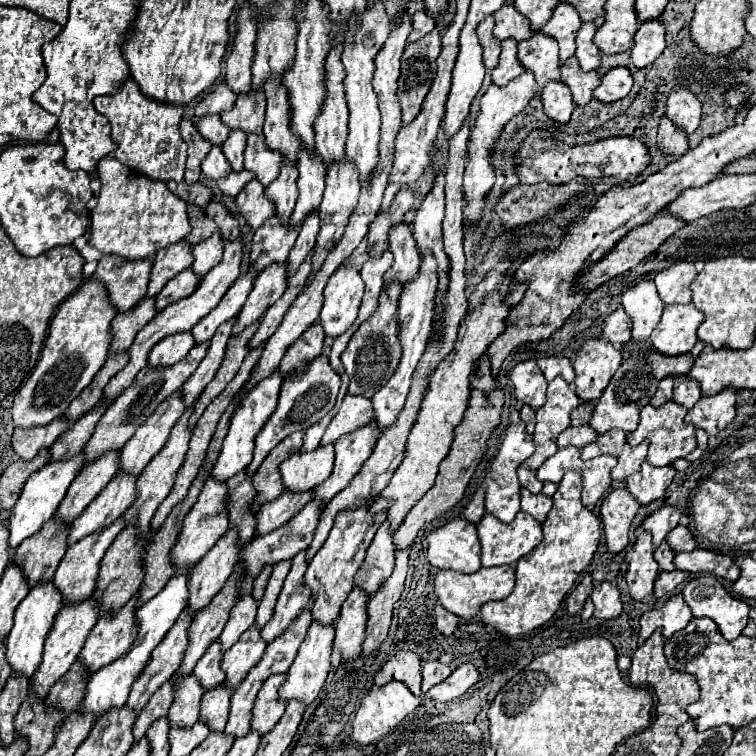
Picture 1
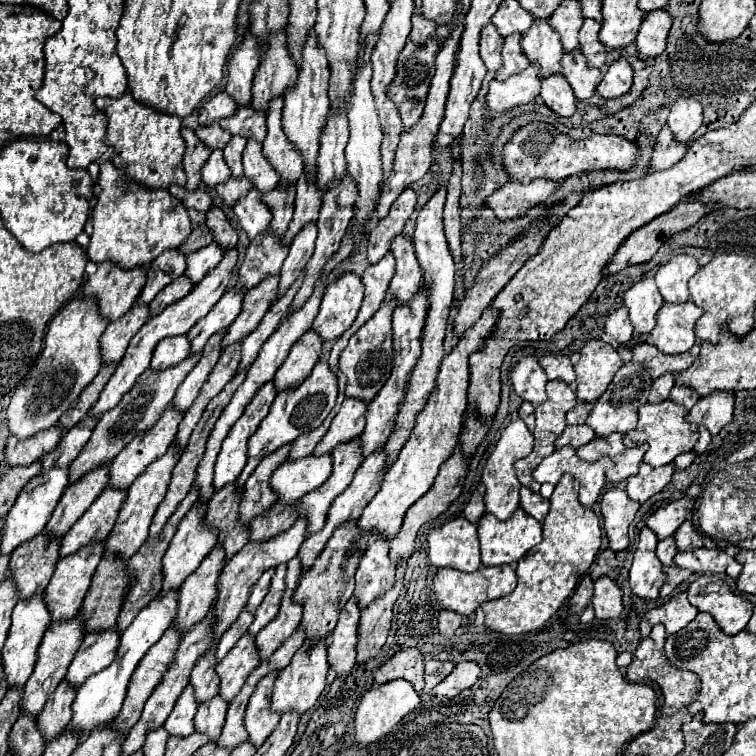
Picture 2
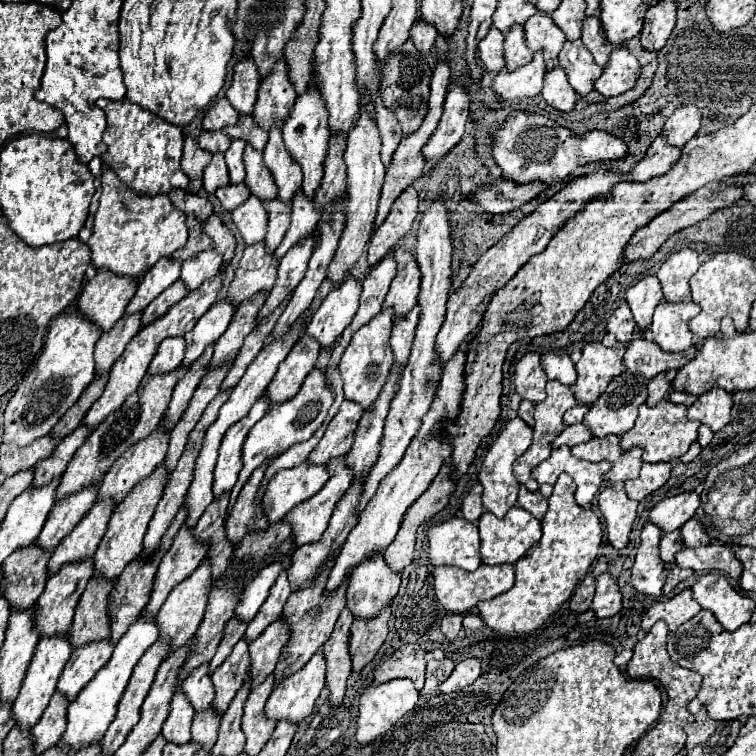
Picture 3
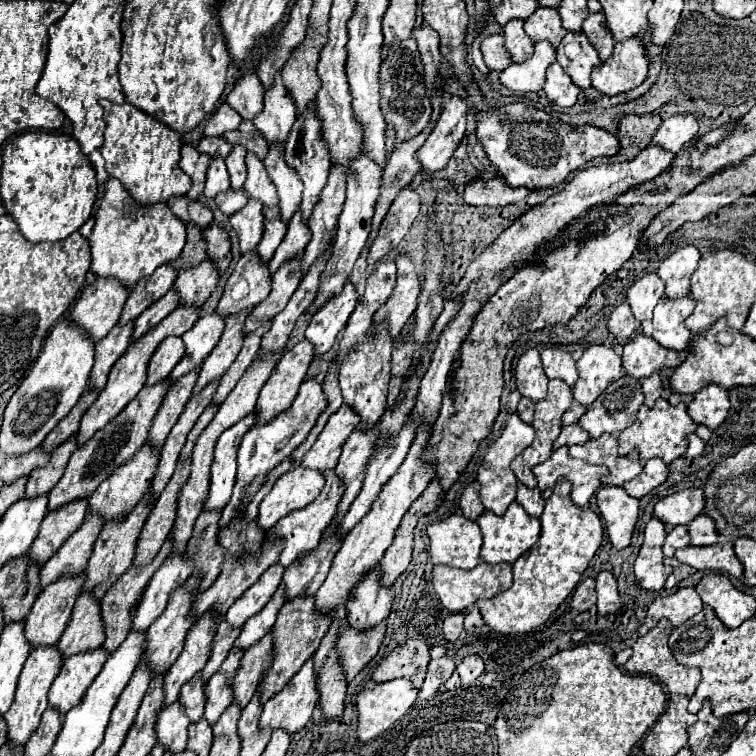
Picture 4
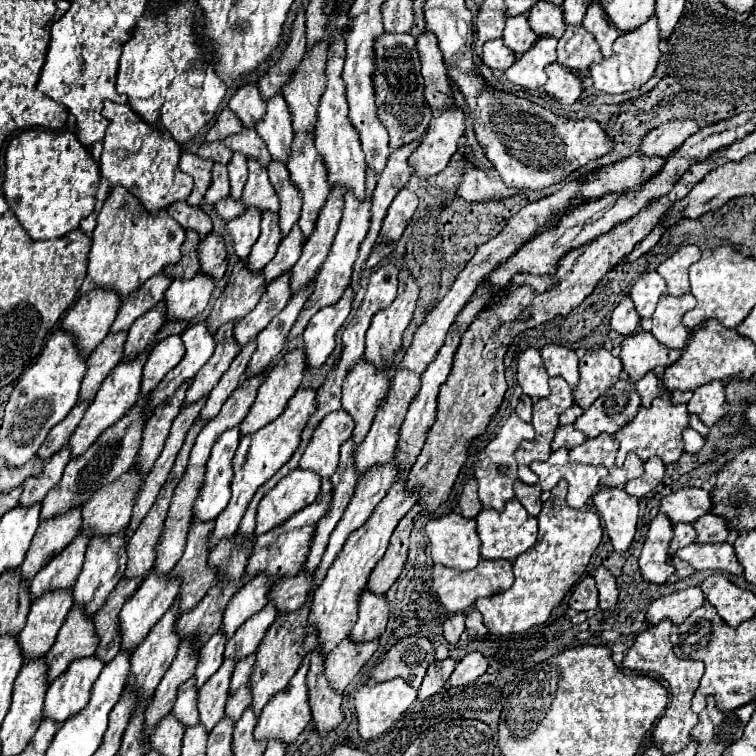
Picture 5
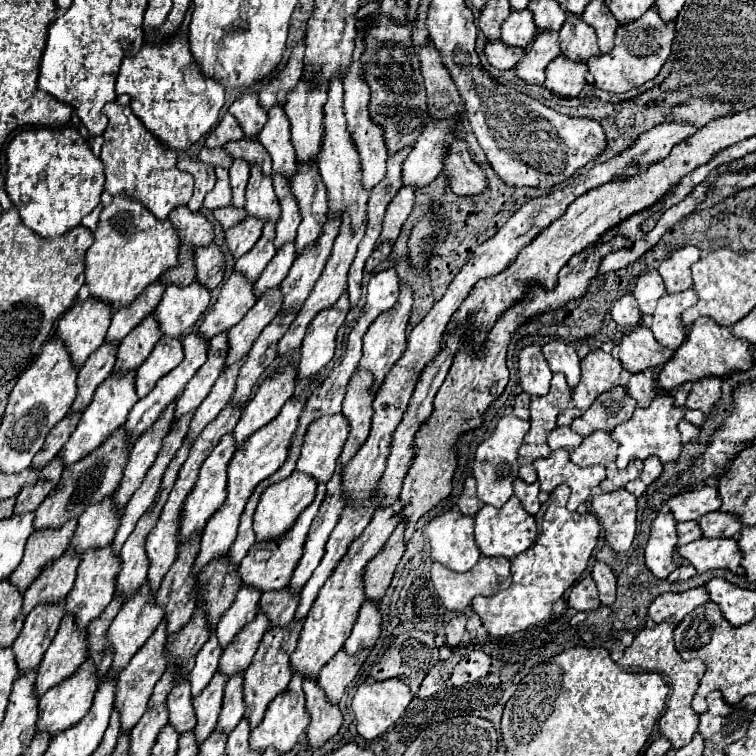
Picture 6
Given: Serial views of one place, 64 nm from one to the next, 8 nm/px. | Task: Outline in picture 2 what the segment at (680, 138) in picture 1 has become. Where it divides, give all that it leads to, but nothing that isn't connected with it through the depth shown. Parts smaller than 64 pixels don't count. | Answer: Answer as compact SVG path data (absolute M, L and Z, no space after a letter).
M664 124L664 128L658 134L654 152L652 152L652 172L672 168L676 162L682 160L686 150L688 150L688 144L676 142L676 138L672 136L672 130Z

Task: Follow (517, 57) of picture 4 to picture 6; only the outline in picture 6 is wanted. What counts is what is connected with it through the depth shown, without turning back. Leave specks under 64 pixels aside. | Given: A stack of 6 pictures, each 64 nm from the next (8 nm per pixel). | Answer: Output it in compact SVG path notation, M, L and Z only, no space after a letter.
M530 10L512 12L502 26L502 42L508 46L514 46L514 48L526 48L534 40L536 32L538 30L532 24Z

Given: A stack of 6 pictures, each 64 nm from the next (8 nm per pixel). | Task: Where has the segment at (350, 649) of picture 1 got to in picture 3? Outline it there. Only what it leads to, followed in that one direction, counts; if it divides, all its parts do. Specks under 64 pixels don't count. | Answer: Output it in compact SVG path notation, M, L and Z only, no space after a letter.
M344 608L338 616L338 622L334 626L334 632L330 640L324 644L322 654L326 658L326 688L328 688L328 698L334 706L338 706L344 698L346 690L346 678L352 672L352 658L350 658L350 626L354 622L352 612Z

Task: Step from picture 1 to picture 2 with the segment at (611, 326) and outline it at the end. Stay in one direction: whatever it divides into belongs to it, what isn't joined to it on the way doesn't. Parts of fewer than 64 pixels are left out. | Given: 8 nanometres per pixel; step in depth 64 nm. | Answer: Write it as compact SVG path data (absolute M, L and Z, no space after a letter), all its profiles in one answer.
M622 306L606 318L606 334L610 334L618 344L628 344L632 340L632 322L628 318L628 308Z

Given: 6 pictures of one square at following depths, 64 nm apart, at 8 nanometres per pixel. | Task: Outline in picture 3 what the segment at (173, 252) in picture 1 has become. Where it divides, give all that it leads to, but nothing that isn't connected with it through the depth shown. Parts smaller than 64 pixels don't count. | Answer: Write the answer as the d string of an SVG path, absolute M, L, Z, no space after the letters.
M174 258L160 260L160 264L156 264L156 268L152 268L152 272L146 272L142 276L142 280L138 284L138 292L130 300L126 314L142 312L164 288L168 288L172 282L176 282L180 278L180 268L182 268L182 264Z

